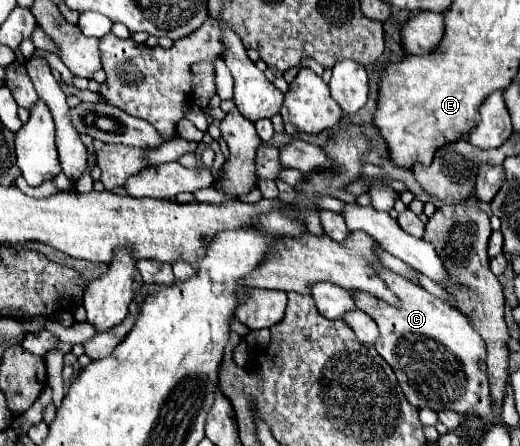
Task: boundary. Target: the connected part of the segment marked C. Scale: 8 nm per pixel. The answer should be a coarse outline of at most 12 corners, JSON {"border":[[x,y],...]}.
{"border":[[383,264],[351,290],[409,404],[495,416],[469,320]]}

